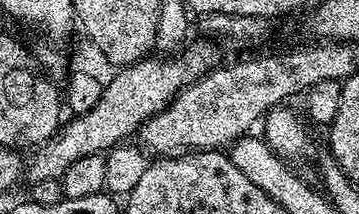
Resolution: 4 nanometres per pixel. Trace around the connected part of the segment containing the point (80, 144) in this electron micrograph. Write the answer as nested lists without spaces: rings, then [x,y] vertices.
[[[192,43],[182,52],[181,57],[148,57],[140,63],[134,63],[116,70],[111,83],[109,79],[109,82],[104,86],[101,101],[87,115],[76,115],[68,118],[68,123],[66,120],[56,131],[55,136],[48,139],[34,152],[34,155],[36,154],[35,160],[32,163],[30,160],[25,171],[26,178],[31,183],[45,181],[46,179],[59,179],[65,173],[65,169],[69,169],[69,165],[73,165],[73,161],[77,161],[77,157],[89,157],[90,155],[106,153],[111,148],[120,146],[124,141],[130,140],[127,138],[130,135],[132,138],[142,127],[144,121],[152,119],[157,112],[164,111],[188,83],[194,83],[196,79],[200,78],[208,70],[207,63],[212,62],[211,64],[214,64],[216,62],[216,60],[214,61],[215,47],[213,44],[195,43],[192,47],[191,45]]]

